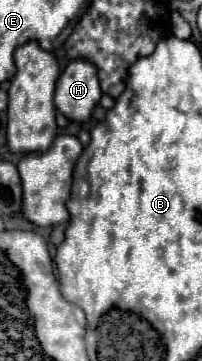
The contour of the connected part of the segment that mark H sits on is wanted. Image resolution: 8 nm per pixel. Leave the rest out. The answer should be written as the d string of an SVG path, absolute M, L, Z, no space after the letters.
M85 58L71 60L57 80L55 106L69 120L85 122L91 118L95 104L101 98L97 66Z

